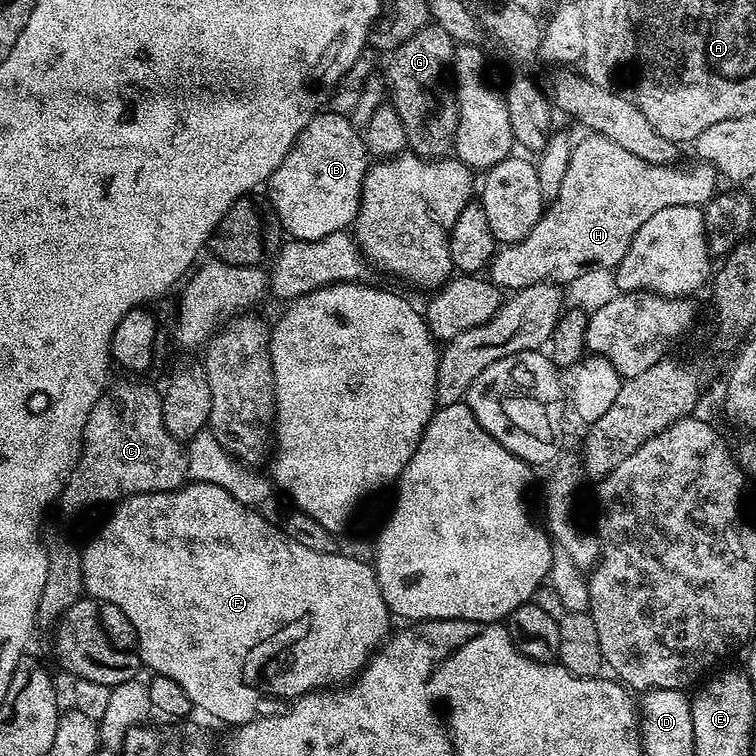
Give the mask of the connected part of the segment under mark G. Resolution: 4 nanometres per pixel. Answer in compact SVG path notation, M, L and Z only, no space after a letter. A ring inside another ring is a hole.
M432 22L427 28L419 28L413 36L406 38L406 42L402 42L402 46L395 48L387 57L388 69L384 72L384 80L388 83L387 99L398 118L402 118L407 147L418 156L444 158L453 147L460 111L455 99L444 100L442 93L432 91L449 71L457 47L450 34Z

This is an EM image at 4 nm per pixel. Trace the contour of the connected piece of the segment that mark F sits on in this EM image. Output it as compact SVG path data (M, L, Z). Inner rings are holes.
M198 481L185 483L182 488L175 488L173 492L143 492L142 494L134 494L133 496L125 496L111 509L112 512L108 516L108 521L101 526L100 532L96 532L88 540L88 545L83 545L81 551L81 566L82 574L84 575L84 589L89 597L95 598L97 601L109 600L116 608L121 608L124 611L126 619L132 623L132 628L136 631L136 644L138 655L145 669L149 668L148 672L158 675L166 675L173 679L189 696L193 709L205 712L208 716L213 716L216 720L225 720L228 726L245 724L248 720L256 719L258 709L256 703L260 700L260 692L269 692L272 696L292 696L291 698L299 698L307 696L309 692L327 689L329 686L340 686L345 682L351 681L353 677L359 673L360 669L368 663L369 656L379 649L389 635L390 627L388 628L388 620L390 621L390 613L386 602L382 598L382 590L378 590L378 582L376 581L376 569L372 564L363 564L360 561L355 561L354 558L344 558L336 553L319 552L318 550L310 550L307 546L298 546L298 542L294 542L294 538L287 536L283 527L271 524L264 516L259 516L255 507L248 507L242 502L232 497L231 493L223 489L222 486L211 484L210 482Z

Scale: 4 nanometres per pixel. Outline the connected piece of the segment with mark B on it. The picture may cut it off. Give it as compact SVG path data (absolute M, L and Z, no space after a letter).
M321 111L308 125L302 130L302 134L294 142L294 146L286 154L286 158L282 158L282 162L278 166L278 170L274 170L274 174L266 181L266 195L268 200L274 206L274 210L280 219L280 227L293 240L317 240L318 238L326 238L326 234L334 234L335 232L343 232L351 229L356 223L356 216L360 213L360 195L362 194L362 182L364 175L368 172L370 157L368 149L364 147L363 135L350 122L351 119L347 115L340 115L330 111Z

